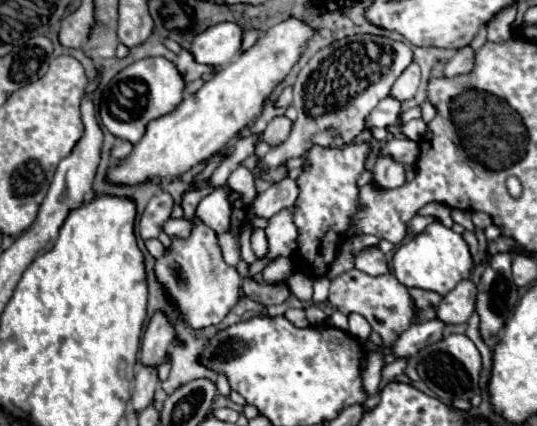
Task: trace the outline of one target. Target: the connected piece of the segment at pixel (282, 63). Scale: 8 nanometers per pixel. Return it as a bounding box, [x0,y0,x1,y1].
[108,16,312,184]

